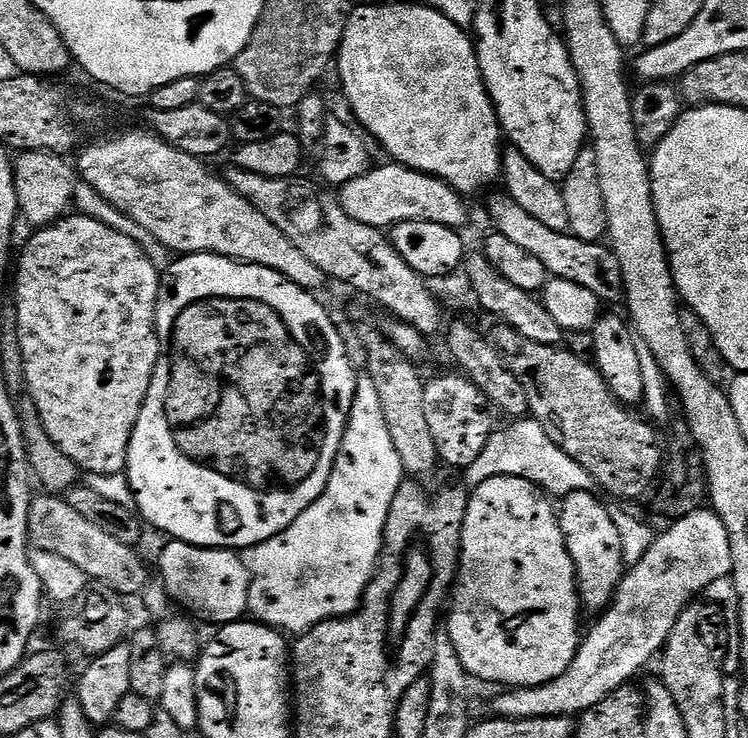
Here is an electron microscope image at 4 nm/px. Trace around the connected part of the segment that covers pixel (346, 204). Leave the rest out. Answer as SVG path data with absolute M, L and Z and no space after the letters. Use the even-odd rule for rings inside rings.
M387 162L379 168L373 166L363 176L354 178L338 188L340 205L358 222L371 228L391 230L398 224L414 222L434 222L438 226L463 229L468 220L465 197L451 188L445 180L428 176L425 172L415 172L405 164Z

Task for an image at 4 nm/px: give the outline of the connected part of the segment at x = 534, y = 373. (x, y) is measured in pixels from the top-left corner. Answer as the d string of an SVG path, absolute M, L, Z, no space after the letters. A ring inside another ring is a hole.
M511 330L505 333L505 336L498 340L504 365L508 367L510 374L514 374L514 378L518 378L518 382L522 382L522 390L526 390L528 395L531 419L538 421L546 430L546 434L550 434L552 441L562 450L566 450L566 454L570 454L570 458L574 458L578 466L582 466L593 476L597 489L605 488L610 495L617 496L620 500L640 500L648 491L651 493L662 476L660 440L655 432L657 429L643 415L640 417L636 413L639 411L614 398L595 363L587 359L584 361L582 357L567 352L564 346L546 346L530 342L530 338L522 338L522 334Z

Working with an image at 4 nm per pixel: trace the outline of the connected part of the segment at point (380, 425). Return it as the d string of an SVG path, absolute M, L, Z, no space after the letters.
M367 374L357 375L348 425L326 490L289 528L243 553L244 564L251 576L247 611L269 626L280 626L283 620L290 619L292 604L304 604L316 622L356 611L384 550L384 527L386 514L390 514L390 502L394 502L394 494L398 494L398 486L405 478L398 450L394 450L394 442L390 442L390 429L382 415L378 389Z

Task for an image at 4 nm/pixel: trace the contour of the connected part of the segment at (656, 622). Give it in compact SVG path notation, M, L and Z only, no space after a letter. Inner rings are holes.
M707 507L697 508L681 520L673 520L664 533L657 535L645 557L625 573L613 597L610 607L603 616L581 639L574 662L566 674L541 687L513 688L501 691L501 696L493 702L492 708L501 720L521 720L522 718L556 717L581 715L607 698L614 690L625 687L638 672L652 660L652 655L663 649L674 622L710 586L712 582L727 577L732 571L732 547L730 534L717 512Z

